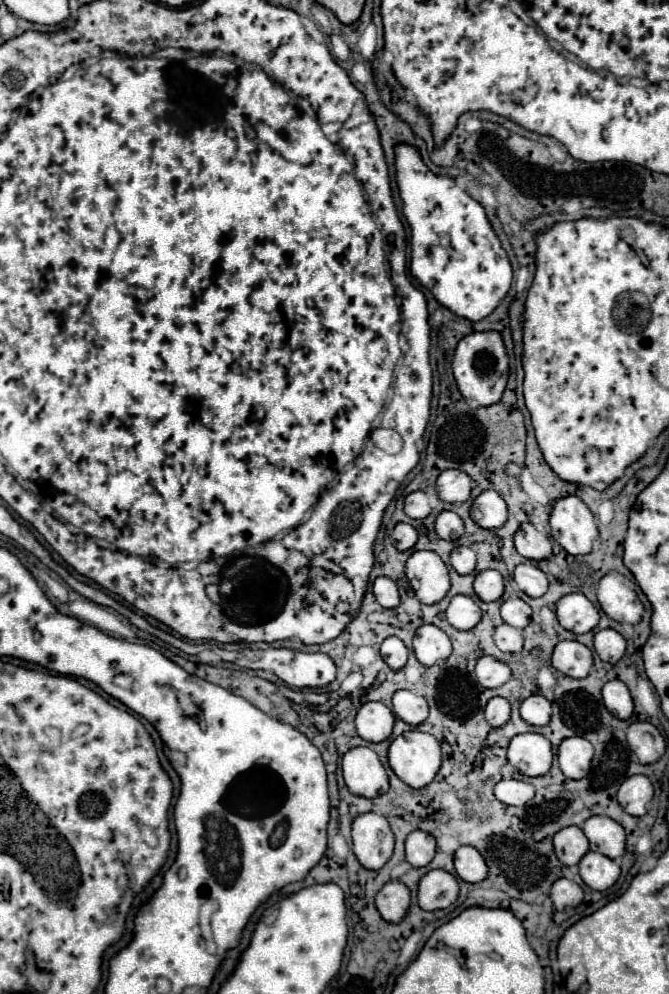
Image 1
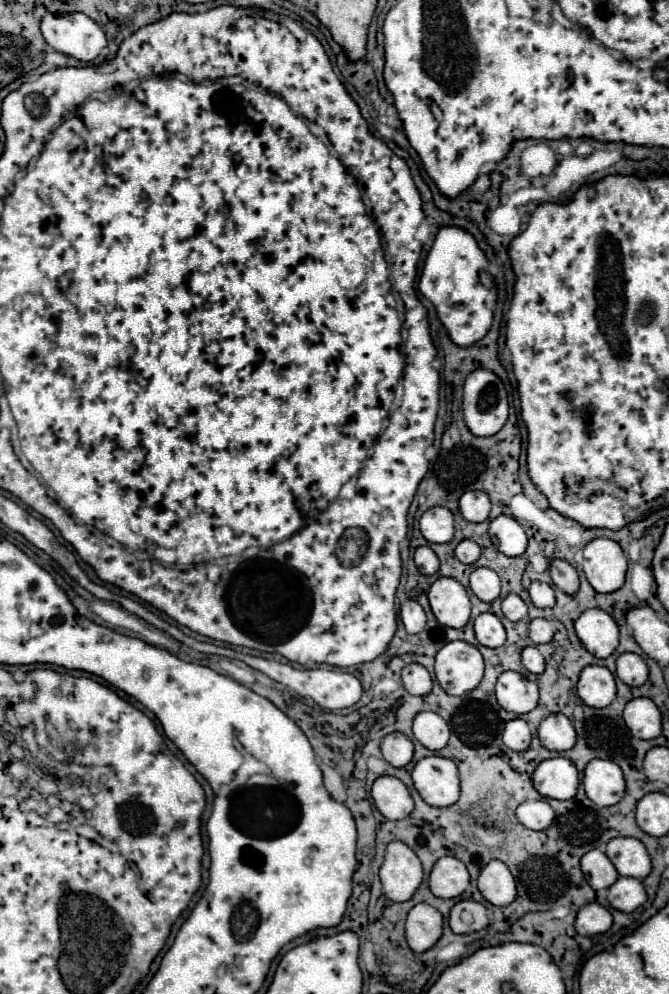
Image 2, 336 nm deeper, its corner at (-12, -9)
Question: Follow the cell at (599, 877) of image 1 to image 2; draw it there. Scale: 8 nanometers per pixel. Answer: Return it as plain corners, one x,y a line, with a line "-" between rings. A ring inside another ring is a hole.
619,877
609,889
607,889
607,901
613,909
631,913
639,905
643,905
647,899
643,883
635,877

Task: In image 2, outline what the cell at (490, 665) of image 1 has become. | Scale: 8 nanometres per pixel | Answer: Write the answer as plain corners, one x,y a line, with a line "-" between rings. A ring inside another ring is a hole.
505,671
497,679
495,695
503,709
523,715
523,713
529,713
531,709
535,709
537,699
539,699
539,687
537,687
537,683
523,677
521,673

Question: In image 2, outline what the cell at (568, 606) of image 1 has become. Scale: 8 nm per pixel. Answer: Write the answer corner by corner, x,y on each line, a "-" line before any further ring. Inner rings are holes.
587,609
575,621
575,631
583,647
595,657
609,657
619,645
619,627
603,609

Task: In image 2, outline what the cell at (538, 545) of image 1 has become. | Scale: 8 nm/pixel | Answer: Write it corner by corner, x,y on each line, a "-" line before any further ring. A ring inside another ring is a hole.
555,559
555,561
551,561
549,573
551,573
553,583
559,589
563,589
569,595
577,593
577,589
579,589
579,577
577,577
577,571
575,571
575,567
571,563
567,563
565,559

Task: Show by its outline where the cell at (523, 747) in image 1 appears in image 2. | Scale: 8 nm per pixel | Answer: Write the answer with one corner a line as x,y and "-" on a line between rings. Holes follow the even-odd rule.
565,757
545,759
533,773
535,789
551,799
573,799
579,785
575,765

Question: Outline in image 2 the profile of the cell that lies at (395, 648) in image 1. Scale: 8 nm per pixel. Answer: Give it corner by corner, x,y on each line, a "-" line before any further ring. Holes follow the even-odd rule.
409,663
401,671
401,683
411,695
427,695
431,691
431,675
419,663

